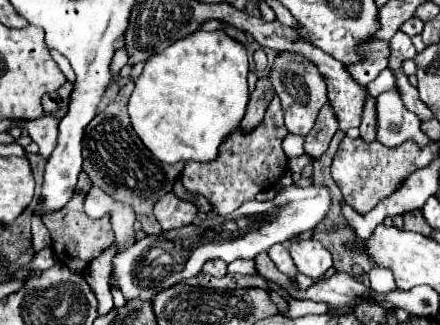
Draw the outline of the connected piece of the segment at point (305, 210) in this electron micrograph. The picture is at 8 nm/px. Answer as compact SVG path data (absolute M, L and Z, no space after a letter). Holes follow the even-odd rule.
M325 185L281 187L271 201L247 201L229 215L209 215L205 221L137 241L131 249L115 255L113 279L117 279L117 285L127 301L135 297L153 299L169 285L197 275L203 263L209 259L223 259L227 263L235 259L255 259L259 253L269 251L269 247L275 243L287 243L295 235L313 231L327 217L331 205L331 189ZM253 217L263 217L263 225L253 229Z

